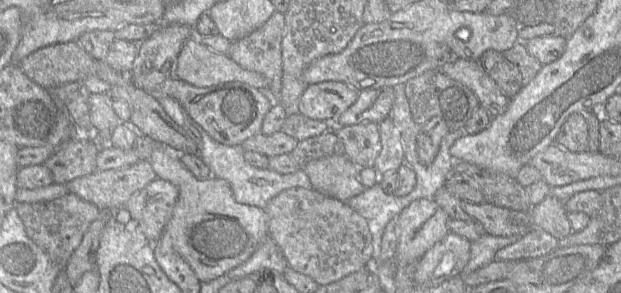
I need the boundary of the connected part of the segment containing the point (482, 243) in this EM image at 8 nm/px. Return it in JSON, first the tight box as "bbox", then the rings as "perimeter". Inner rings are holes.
{"bbox":[462,233,522,274],"perimeter":[[[484,233],[471,242],[470,258],[462,274],[469,274],[495,260],[495,254],[501,248],[516,242],[522,236],[494,236]]]}

